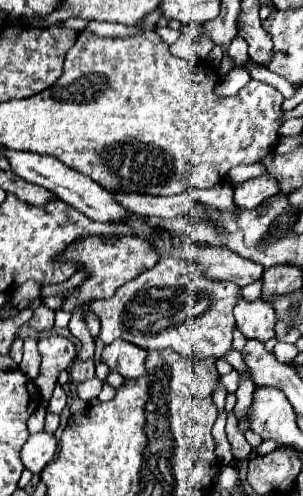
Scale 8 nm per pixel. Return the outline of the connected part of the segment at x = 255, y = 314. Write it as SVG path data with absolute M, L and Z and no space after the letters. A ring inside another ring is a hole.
M239 297L233 315L247 339L259 339L265 343L275 335L277 313L269 301L247 301L245 297Z

